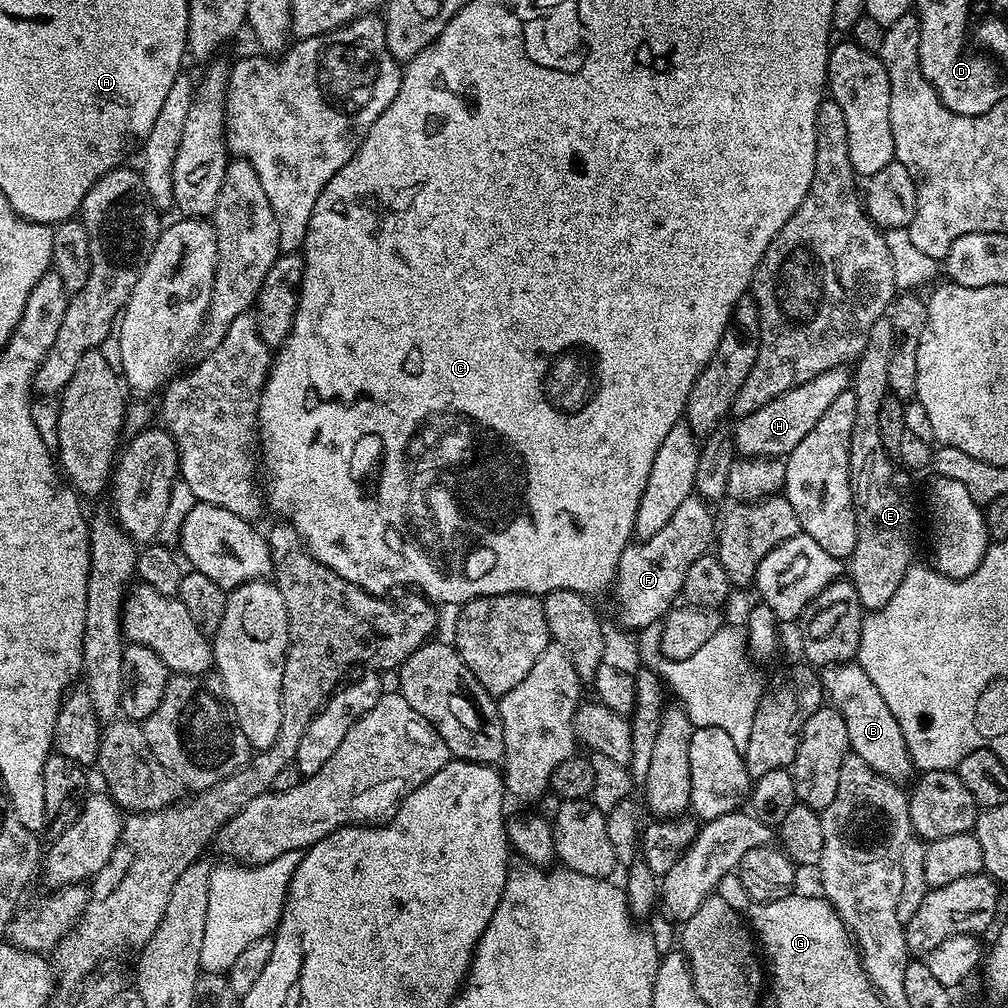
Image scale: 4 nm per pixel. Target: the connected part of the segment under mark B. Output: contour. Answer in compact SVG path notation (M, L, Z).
M858 662L829 664L823 669L822 683L827 703L838 714L842 714L846 722L851 755L862 758L872 770L882 774L882 778L901 786L907 785L913 779L914 769L906 738L902 738L898 720L894 718L894 714L890 714L886 698L882 698L882 694L878 694L878 686L870 682L870 674L866 674L866 670L862 670Z

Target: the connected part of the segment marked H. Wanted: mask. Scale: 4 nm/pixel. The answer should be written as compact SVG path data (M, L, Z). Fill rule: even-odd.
M841 366L831 368L814 378L810 382L802 382L766 402L758 410L750 414L739 417L734 424L734 443L736 451L740 456L774 456L777 458L787 457L789 452L814 430L814 425L818 423L818 418L826 414L826 409L830 407L834 398L838 394L849 391L850 372L847 367Z

